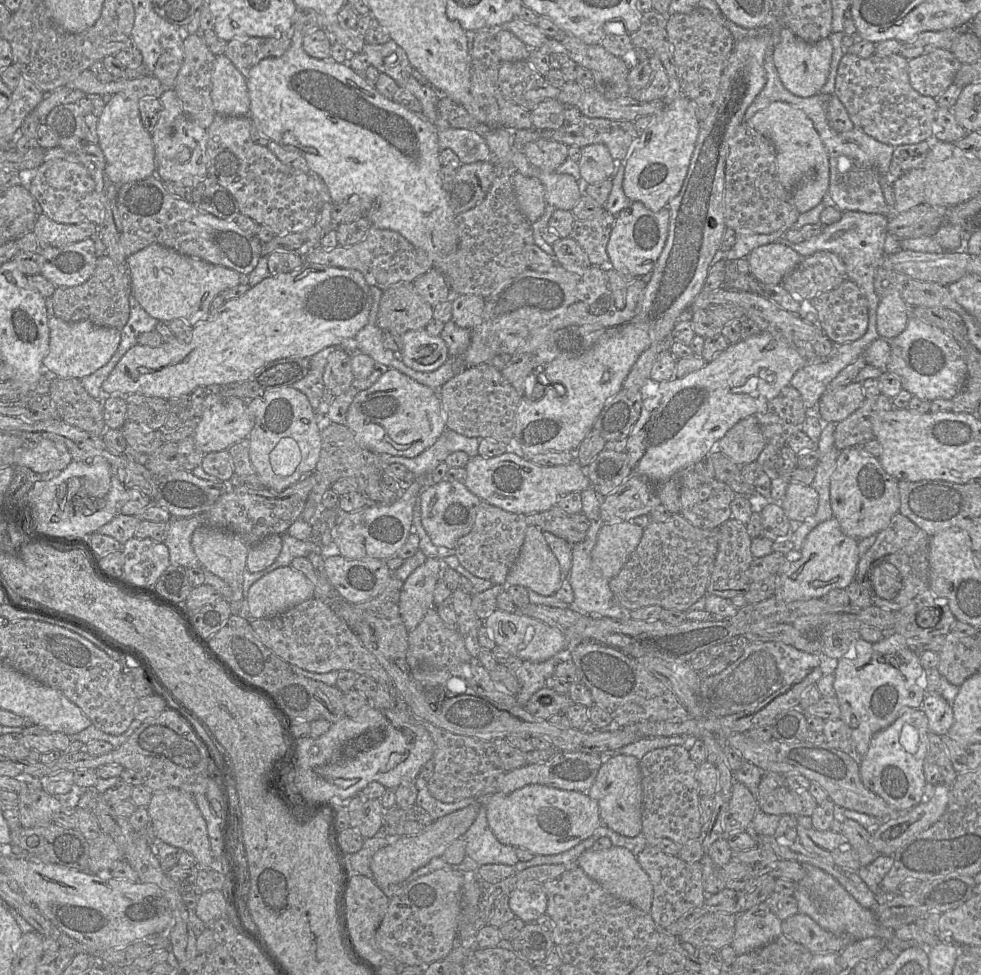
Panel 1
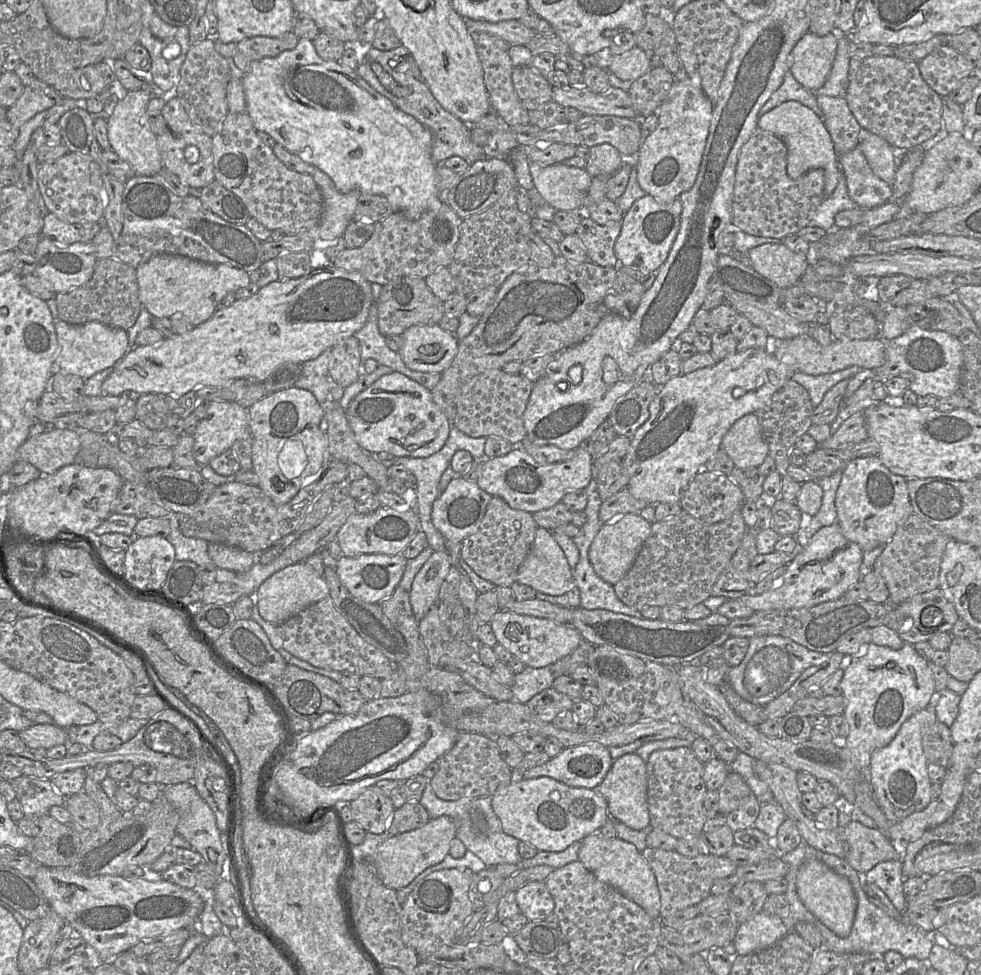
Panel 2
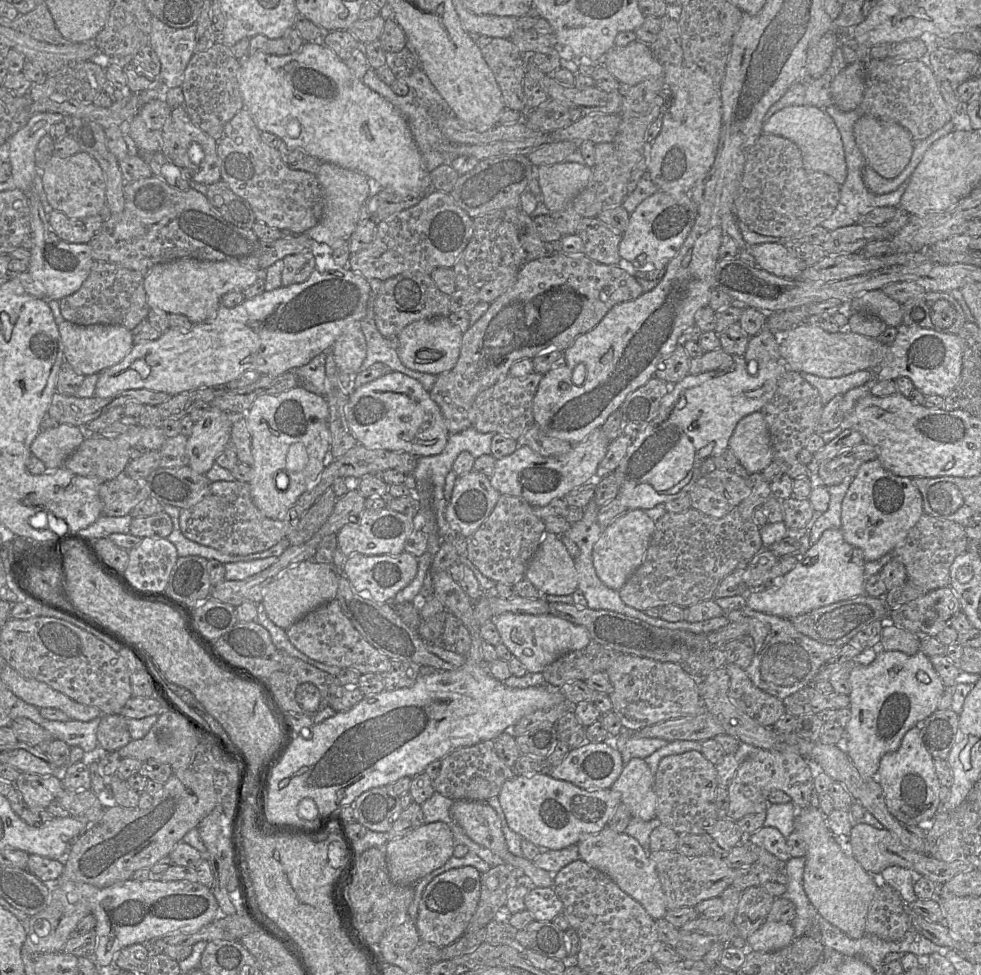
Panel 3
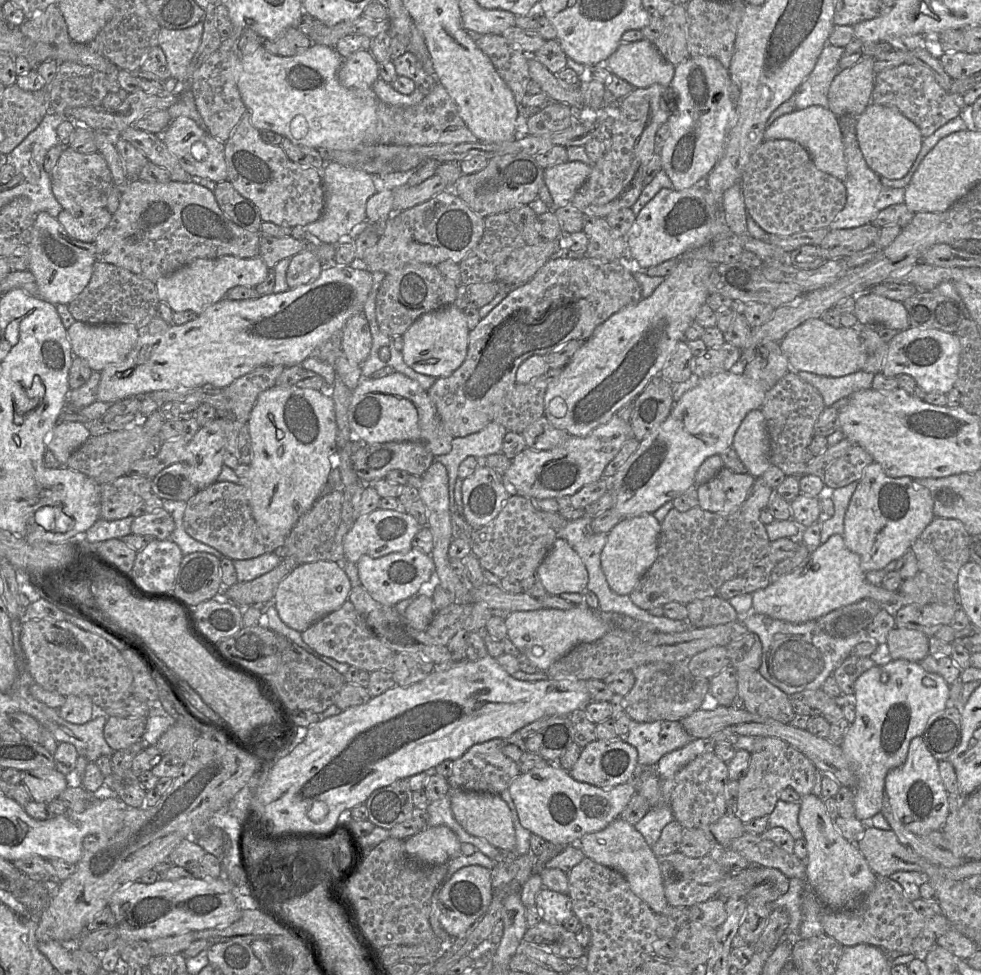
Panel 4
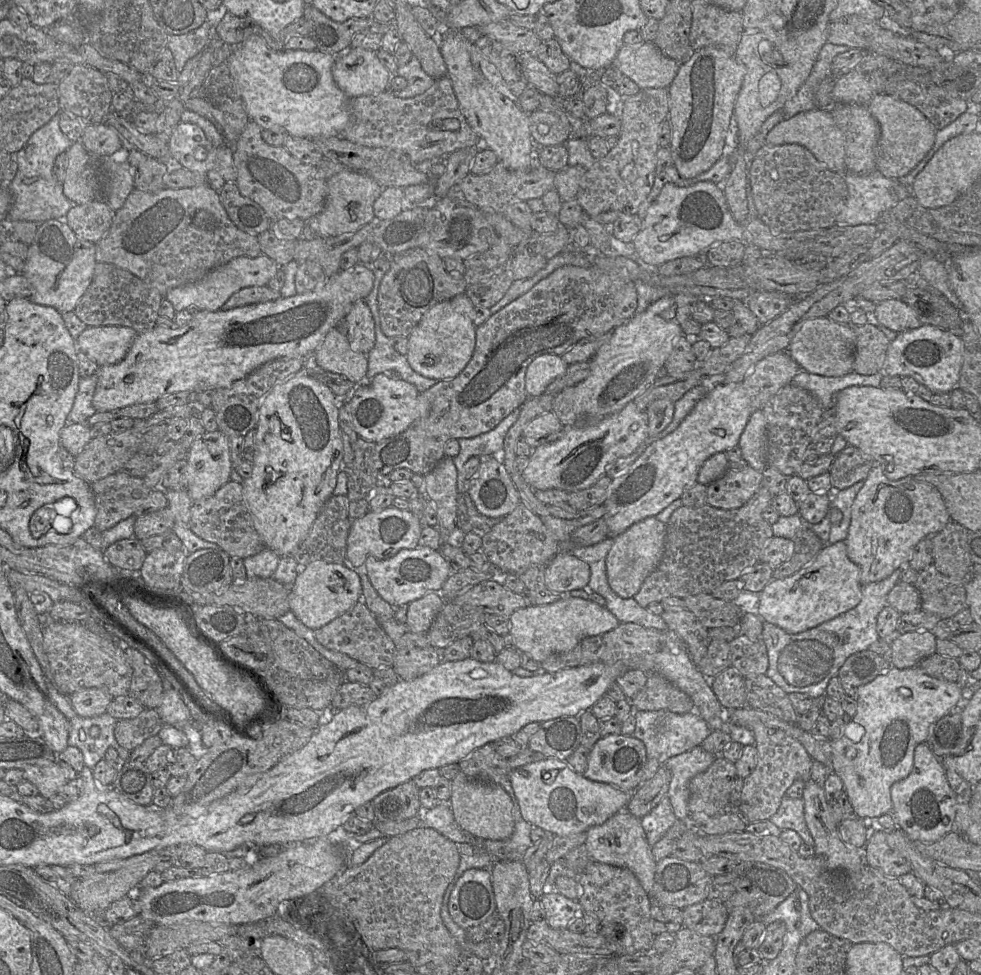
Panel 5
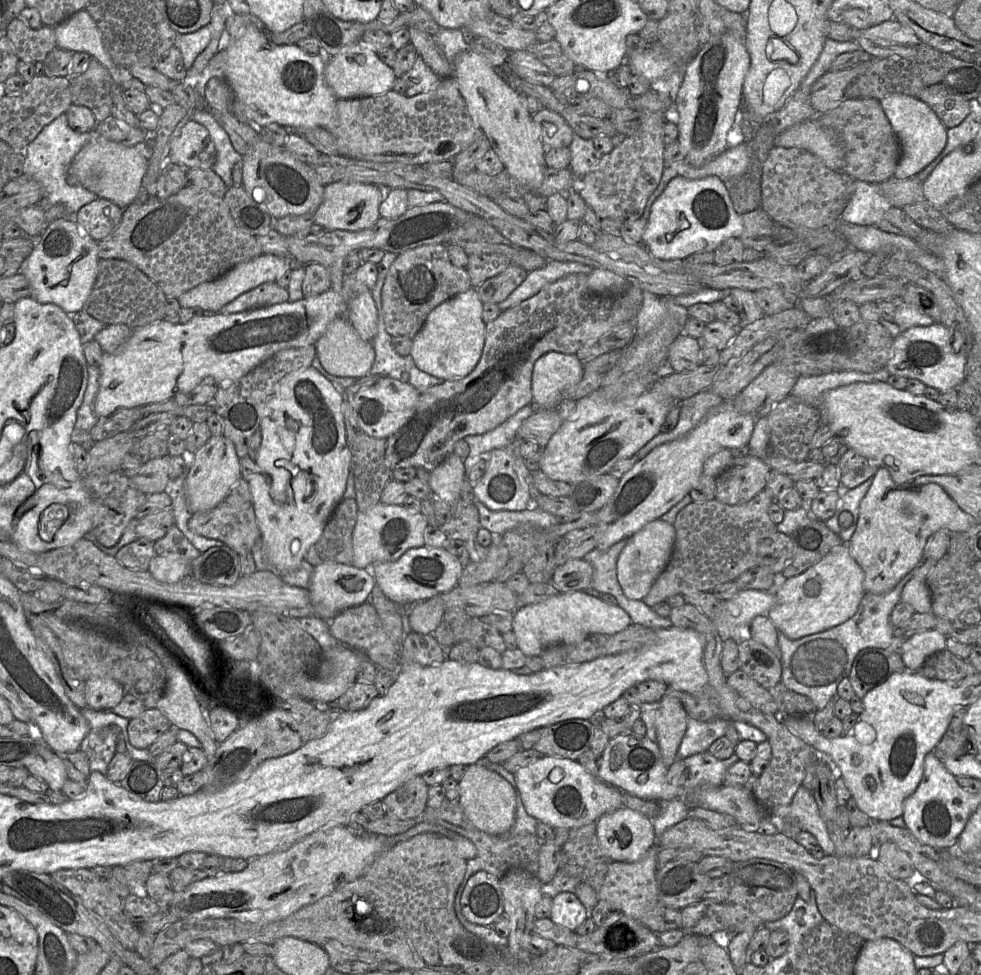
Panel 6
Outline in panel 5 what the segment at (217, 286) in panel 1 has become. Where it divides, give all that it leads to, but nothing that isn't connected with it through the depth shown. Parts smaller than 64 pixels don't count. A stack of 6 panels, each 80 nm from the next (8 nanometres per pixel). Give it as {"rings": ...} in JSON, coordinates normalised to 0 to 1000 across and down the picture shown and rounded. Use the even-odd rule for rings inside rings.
{"rings":[[[266,259],[262,264],[245,263],[215,277],[202,288],[171,297],[167,306],[175,311],[179,320],[192,315],[199,315],[205,319],[220,319],[247,295],[272,292],[284,277],[285,273],[270,261]]]}

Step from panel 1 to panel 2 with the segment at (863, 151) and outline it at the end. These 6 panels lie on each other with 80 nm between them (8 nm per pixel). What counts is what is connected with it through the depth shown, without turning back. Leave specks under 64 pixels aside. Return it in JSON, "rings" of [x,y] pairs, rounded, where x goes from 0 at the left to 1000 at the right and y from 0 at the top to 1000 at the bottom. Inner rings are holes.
{"rings":[[[805,74],[801,75],[796,88],[775,112],[774,120],[801,104],[813,104],[839,122],[839,115],[834,108],[831,94],[818,88]],[[876,150],[855,160],[855,171],[861,181],[865,201],[876,214],[887,215],[896,212],[909,202],[909,191],[891,178]]]}

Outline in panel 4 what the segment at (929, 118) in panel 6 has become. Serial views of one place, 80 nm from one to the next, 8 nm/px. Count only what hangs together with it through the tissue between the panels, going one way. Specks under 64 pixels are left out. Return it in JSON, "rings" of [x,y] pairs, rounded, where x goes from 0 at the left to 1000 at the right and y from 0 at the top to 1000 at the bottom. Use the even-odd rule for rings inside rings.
{"rings":[[[887,106],[873,123],[873,142],[884,169],[897,182],[917,184],[930,171],[942,141],[937,130],[909,110]]]}

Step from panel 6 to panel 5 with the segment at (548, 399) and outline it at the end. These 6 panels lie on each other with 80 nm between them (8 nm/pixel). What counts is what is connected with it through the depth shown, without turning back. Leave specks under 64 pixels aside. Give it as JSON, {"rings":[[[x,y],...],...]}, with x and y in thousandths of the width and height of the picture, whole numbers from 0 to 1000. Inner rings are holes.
{"rings":[[[554,363],[546,366],[539,373],[535,385],[538,406],[551,405],[563,391],[576,384],[579,375],[570,364]]]}

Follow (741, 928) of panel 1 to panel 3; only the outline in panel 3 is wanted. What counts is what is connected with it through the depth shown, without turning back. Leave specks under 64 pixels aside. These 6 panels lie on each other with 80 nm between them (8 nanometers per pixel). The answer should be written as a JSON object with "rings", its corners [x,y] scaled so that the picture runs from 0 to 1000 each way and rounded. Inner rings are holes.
{"rings":[[[780,945],[760,963],[761,975],[788,976],[803,970],[809,964],[805,947]]]}

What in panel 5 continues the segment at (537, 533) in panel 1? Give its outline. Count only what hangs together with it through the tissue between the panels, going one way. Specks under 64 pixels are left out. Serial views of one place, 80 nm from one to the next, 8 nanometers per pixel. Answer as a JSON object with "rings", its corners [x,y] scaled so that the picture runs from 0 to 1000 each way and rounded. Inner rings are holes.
{"rings":[[[570,564],[556,585],[556,601],[564,607],[593,604],[600,595],[600,579],[579,564]]]}

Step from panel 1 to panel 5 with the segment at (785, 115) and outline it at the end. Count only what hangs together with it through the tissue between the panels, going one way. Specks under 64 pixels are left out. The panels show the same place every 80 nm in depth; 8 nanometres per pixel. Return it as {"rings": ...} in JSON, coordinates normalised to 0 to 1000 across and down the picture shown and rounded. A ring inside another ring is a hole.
{"rings":[[[831,111],[793,125],[782,137],[781,148],[815,148],[825,154],[843,173],[854,178],[862,176],[861,144],[845,112]]]}

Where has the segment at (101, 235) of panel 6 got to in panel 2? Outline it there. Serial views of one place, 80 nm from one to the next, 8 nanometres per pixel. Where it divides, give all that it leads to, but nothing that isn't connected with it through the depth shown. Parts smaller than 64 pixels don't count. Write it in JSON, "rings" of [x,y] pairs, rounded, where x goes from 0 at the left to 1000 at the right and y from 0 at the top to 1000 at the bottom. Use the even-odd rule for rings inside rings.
{"rings":[[[54,218],[44,224],[44,233],[41,242],[49,243],[59,250],[74,250],[78,248],[93,248],[103,236],[102,228],[68,229],[59,225]]]}

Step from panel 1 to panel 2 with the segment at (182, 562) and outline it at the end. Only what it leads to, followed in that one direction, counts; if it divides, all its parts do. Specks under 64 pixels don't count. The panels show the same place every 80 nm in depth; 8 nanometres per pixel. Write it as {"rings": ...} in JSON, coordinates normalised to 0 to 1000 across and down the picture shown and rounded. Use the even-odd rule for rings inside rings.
{"rings":[[[172,523],[173,548],[170,554],[177,560],[179,575],[192,574],[203,582],[217,578],[212,569],[212,556],[208,553],[190,551],[183,545],[183,527]]]}

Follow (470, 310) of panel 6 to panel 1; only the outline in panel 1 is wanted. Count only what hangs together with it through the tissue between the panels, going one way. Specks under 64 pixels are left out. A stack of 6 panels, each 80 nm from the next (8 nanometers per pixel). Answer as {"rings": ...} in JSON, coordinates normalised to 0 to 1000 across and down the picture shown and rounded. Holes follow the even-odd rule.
{"rings":[[[433,336],[417,338],[409,346],[409,368],[421,379],[439,382],[459,367],[456,353],[450,345],[440,345]]]}

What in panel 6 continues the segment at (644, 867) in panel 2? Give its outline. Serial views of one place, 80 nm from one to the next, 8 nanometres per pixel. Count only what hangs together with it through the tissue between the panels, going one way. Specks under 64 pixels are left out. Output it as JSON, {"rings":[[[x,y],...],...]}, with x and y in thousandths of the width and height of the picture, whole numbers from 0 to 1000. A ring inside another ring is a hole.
{"rings":[[[636,827],[611,838],[607,856],[615,875],[626,884],[648,884],[669,865],[665,840]]]}

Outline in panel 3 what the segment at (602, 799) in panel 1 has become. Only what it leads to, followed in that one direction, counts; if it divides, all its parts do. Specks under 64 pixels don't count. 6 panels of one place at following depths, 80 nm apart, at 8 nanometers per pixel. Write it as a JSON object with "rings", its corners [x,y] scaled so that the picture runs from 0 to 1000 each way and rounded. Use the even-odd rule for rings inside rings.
{"rings":[[[642,778],[623,809],[632,814],[633,824],[640,828],[644,839],[662,842],[669,838],[667,793],[656,778]]]}

